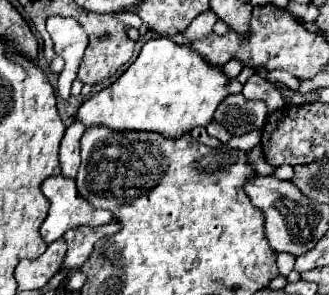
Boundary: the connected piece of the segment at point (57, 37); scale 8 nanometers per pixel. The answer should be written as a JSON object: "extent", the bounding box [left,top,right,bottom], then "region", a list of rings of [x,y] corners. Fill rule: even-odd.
{"extent":[46,17,88,99],"region":[[[48,17],[46,31],[54,41],[54,51],[66,61],[58,79],[58,93],[62,99],[68,99],[72,81],[76,79],[76,67],[80,65],[80,59],[88,47],[88,37],[84,35],[84,29],[70,17]]]}

